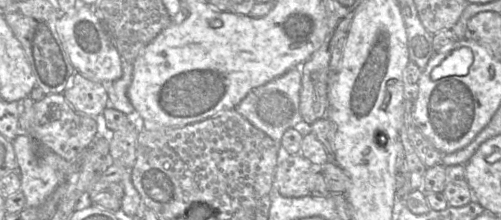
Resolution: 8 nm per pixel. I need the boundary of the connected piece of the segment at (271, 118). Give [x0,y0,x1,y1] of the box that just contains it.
[235,67,303,150]

